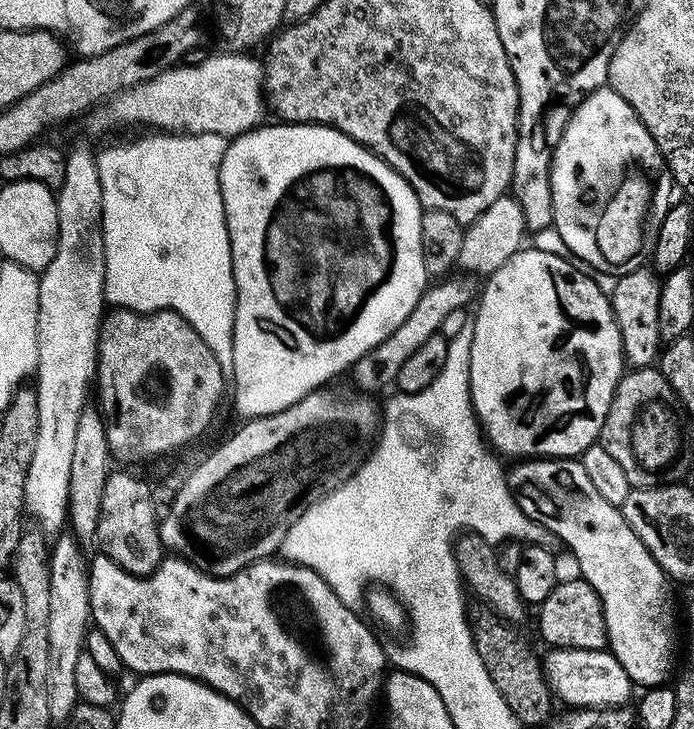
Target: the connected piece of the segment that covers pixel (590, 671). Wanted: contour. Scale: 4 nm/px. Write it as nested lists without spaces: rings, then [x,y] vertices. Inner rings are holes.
[[[552,648],[548,650],[542,668],[553,695],[567,704],[567,707],[605,708],[623,707],[630,701],[634,685],[622,664],[607,649],[574,650],[573,648]]]

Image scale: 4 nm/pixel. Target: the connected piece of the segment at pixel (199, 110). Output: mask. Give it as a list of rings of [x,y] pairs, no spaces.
[[[227,55],[223,60],[224,66],[214,65],[209,72],[208,80],[202,84],[198,82],[200,72],[196,68],[184,68],[177,66],[173,69],[155,76],[154,79],[146,80],[134,88],[128,89],[127,92],[117,95],[111,101],[112,108],[108,104],[97,105],[91,112],[87,113],[84,118],[86,130],[88,133],[98,136],[106,133],[112,128],[116,128],[127,120],[133,120],[136,124],[152,124],[158,130],[168,132],[178,132],[183,130],[185,133],[196,135],[198,133],[214,133],[216,135],[228,135],[235,138],[244,132],[252,131],[257,127],[256,120],[256,101],[260,102],[262,98],[262,87],[264,82],[264,66],[257,58],[246,58],[239,55]]]

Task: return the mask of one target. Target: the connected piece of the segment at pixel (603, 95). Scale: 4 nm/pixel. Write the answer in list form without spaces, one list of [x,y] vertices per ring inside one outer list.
[[[611,86],[597,88],[596,91],[583,97],[577,104],[580,105],[577,106],[576,113],[569,118],[568,125],[564,128],[564,137],[560,140],[560,149],[558,147],[555,149],[552,158],[552,193],[554,194],[554,218],[552,223],[558,230],[558,234],[562,234],[562,242],[566,242],[566,246],[570,246],[570,250],[578,258],[590,262],[590,266],[599,268],[602,272],[613,274],[633,272],[635,268],[641,267],[651,257],[652,247],[658,234],[658,226],[662,226],[662,218],[666,218],[669,207],[674,200],[674,197],[672,197],[674,181],[668,175],[668,167],[664,165],[664,159],[654,142],[654,138],[650,138],[646,126],[642,126],[636,111]]]

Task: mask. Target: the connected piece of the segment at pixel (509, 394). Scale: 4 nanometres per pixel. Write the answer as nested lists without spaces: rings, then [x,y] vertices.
[[[524,246],[483,281],[475,308],[476,316],[474,312],[474,319],[471,321],[474,342],[470,342],[470,394],[472,409],[476,412],[476,419],[480,421],[487,443],[501,457],[579,458],[583,456],[591,444],[599,441],[600,431],[606,422],[606,414],[610,410],[610,402],[614,398],[621,376],[626,371],[620,327],[614,318],[609,296],[602,294],[602,290],[598,290],[595,282],[586,278],[586,274],[578,274],[578,270],[570,266],[570,262],[557,258],[555,254],[545,254],[543,250],[538,250],[534,246]]]

